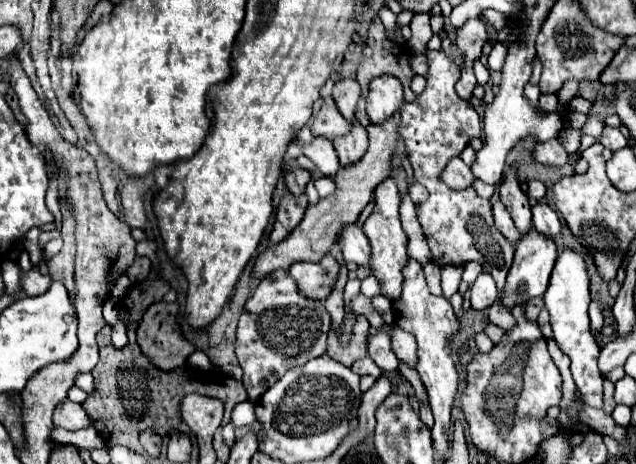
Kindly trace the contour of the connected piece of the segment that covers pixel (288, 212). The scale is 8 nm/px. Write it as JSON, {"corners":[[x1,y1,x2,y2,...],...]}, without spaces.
{"corners":[[283,191,283,197,281,197,281,203,275,211,275,223,273,223,273,229,271,229,271,241,273,243,279,243,283,241,303,219,305,215,305,209,307,209,307,195,301,193,301,195,293,195,291,191]]}

